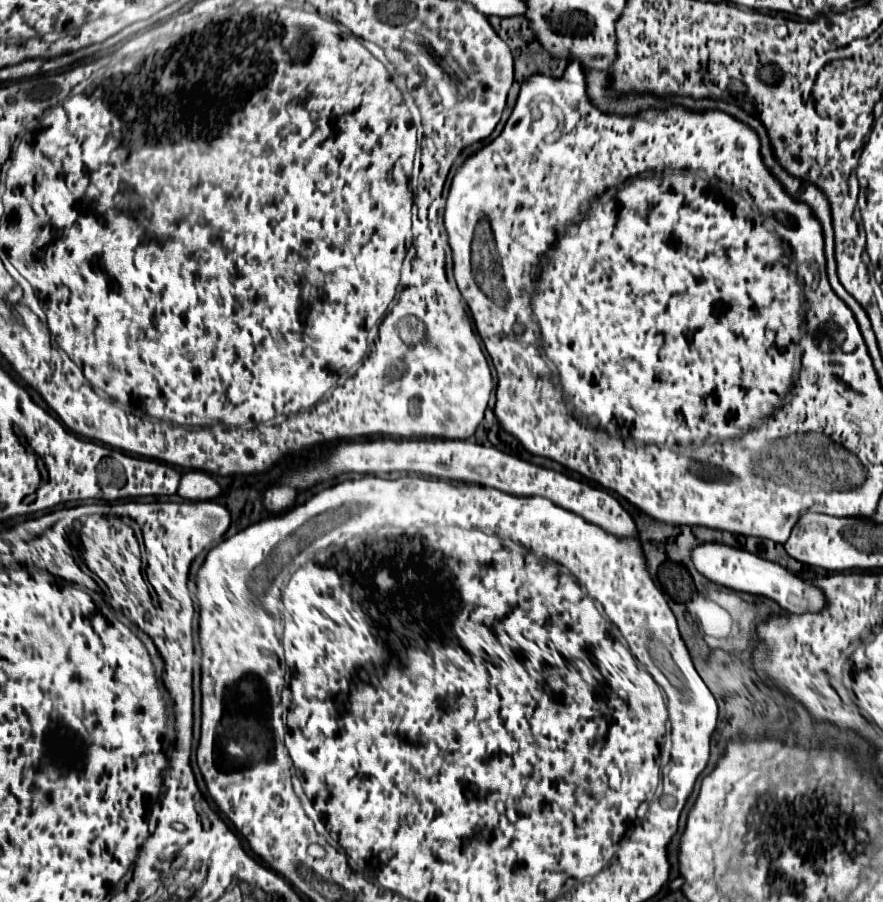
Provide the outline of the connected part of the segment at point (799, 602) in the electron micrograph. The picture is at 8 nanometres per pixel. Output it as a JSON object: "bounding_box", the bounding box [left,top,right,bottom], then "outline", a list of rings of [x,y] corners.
{"bounding_box":[690,543,826,613],"outline":[[[702,543],[692,549],[690,557],[692,557],[696,571],[702,573],[712,583],[724,585],[734,591],[746,591],[752,595],[770,597],[782,609],[786,609],[790,613],[816,613],[826,603],[824,595],[818,589],[814,589],[810,581],[804,581],[804,579],[792,575],[790,571],[786,571],[784,567],[780,567],[778,563],[764,561],[762,557],[758,557],[746,549],[736,549],[736,547],[722,545],[722,543]]]}

